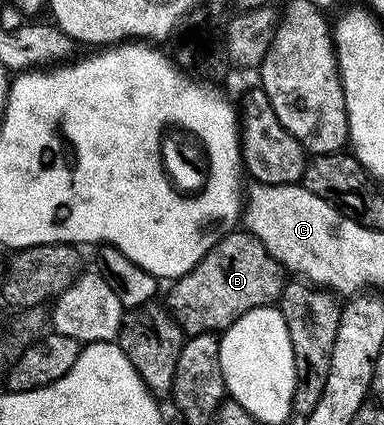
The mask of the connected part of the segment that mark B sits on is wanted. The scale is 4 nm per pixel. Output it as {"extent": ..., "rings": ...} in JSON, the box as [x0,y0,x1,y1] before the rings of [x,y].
{"extent":[167,231,286,334],"rings":[[[247,231],[225,233],[212,250],[185,277],[175,278],[167,308],[185,334],[223,331],[246,311],[276,305],[286,284],[285,270],[266,247]]]}

